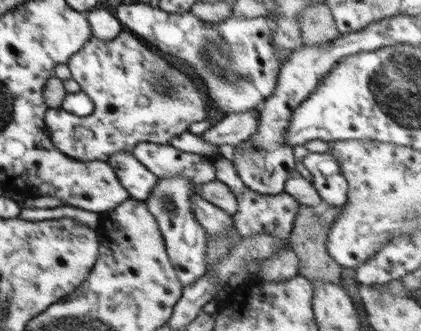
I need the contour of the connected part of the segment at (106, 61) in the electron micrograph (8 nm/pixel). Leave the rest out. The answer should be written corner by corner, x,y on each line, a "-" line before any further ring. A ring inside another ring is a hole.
127,29
122,30
112,40
101,40
94,36
84,44
80,51
72,55
68,61
72,72
72,80
76,81
81,91
93,101
95,109
85,117
64,115
60,108
48,108
45,115
46,134
56,145
56,151
76,159
76,161
107,161
118,151
132,151
136,144
146,141
158,145
169,144
172,138
187,132
188,127
207,118
208,98
203,88
187,77
180,67
173,67
160,55
160,51
152,51
148,43
140,40

